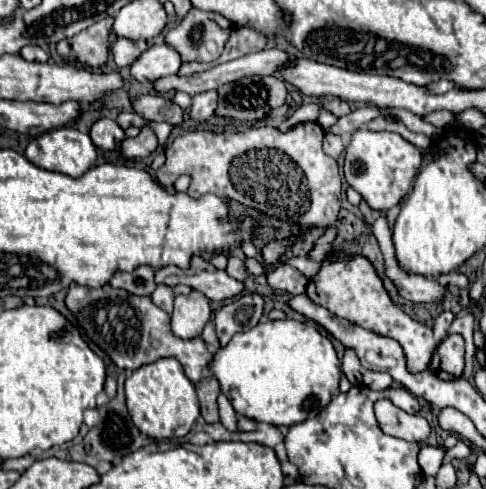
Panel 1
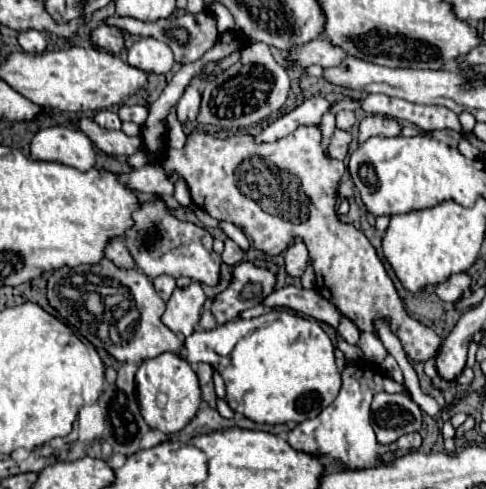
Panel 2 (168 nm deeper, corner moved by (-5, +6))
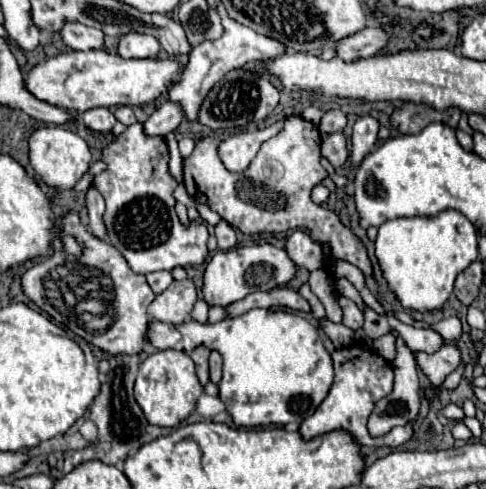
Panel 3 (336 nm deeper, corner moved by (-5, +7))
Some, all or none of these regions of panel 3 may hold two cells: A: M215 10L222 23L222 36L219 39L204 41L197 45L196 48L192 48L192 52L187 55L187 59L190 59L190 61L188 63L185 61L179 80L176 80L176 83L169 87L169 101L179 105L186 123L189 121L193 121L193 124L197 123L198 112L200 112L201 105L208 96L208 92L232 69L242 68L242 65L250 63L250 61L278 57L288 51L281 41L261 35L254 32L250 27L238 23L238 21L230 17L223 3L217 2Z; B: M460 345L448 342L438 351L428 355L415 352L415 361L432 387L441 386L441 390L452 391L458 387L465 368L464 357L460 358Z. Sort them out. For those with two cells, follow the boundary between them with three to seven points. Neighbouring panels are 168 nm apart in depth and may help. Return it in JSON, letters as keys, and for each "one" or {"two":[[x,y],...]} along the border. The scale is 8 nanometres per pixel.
{"A":"one","B":{"two":[[464,361],[451,373],[441,385]]}}

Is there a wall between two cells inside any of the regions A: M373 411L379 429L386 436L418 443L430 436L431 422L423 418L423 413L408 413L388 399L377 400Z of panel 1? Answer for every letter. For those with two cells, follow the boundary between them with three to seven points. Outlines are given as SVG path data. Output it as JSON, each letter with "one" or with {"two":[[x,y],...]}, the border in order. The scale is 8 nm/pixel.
{"A":"one"}

